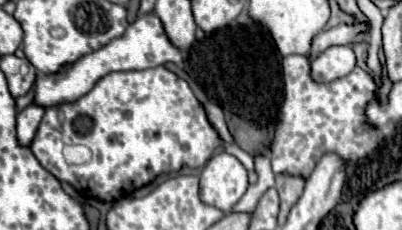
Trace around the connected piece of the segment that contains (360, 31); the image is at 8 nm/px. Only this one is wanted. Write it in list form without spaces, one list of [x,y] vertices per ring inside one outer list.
[[[354,23],[354,25],[338,25],[328,31],[322,31],[312,39],[312,49],[308,53],[308,59],[310,61],[316,59],[326,47],[332,45],[352,45],[356,41],[366,41],[368,29],[370,29],[368,23]]]

